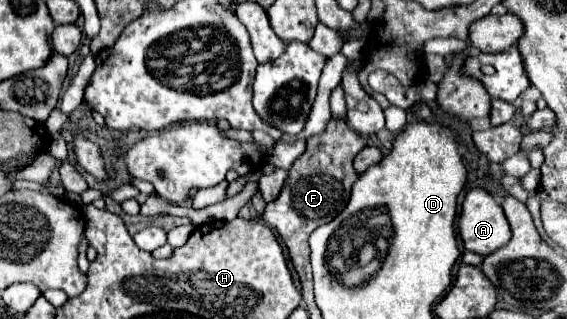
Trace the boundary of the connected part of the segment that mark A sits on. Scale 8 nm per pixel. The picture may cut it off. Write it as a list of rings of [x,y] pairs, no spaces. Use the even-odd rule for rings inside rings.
[[[471,189],[461,205],[459,235],[467,251],[491,255],[511,239],[511,227],[503,209],[483,189]]]

